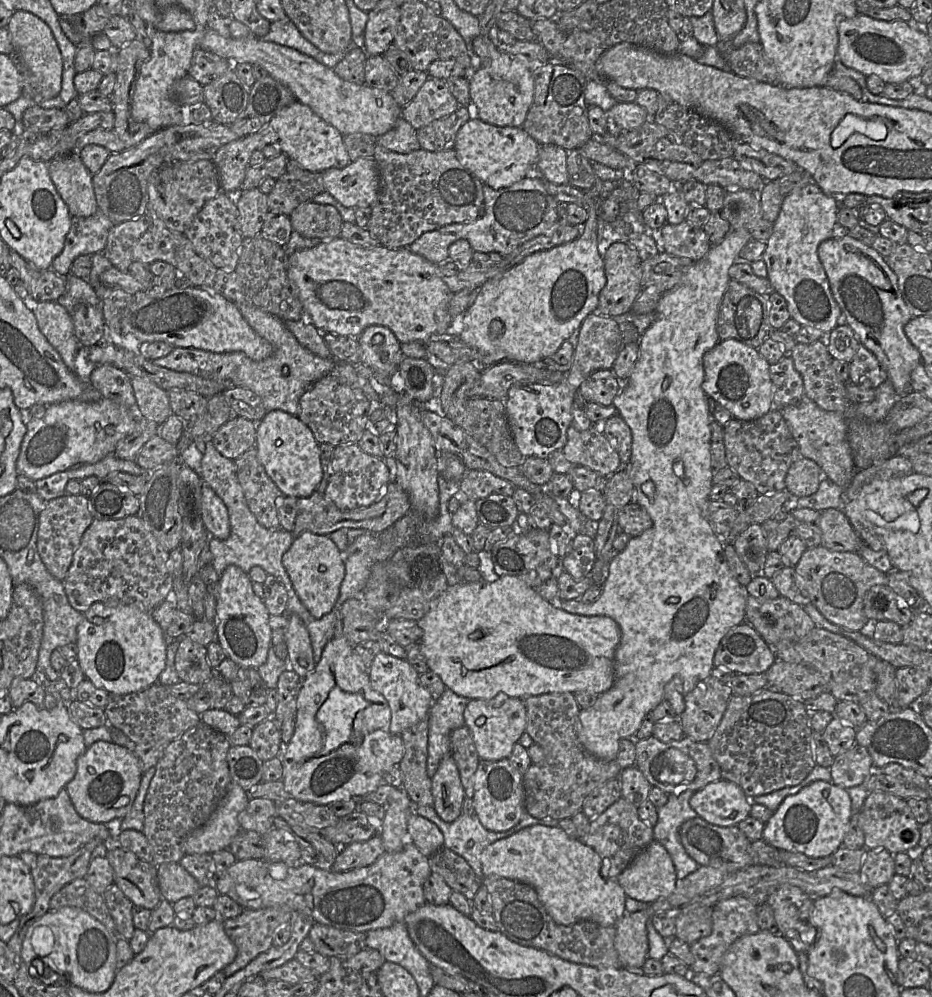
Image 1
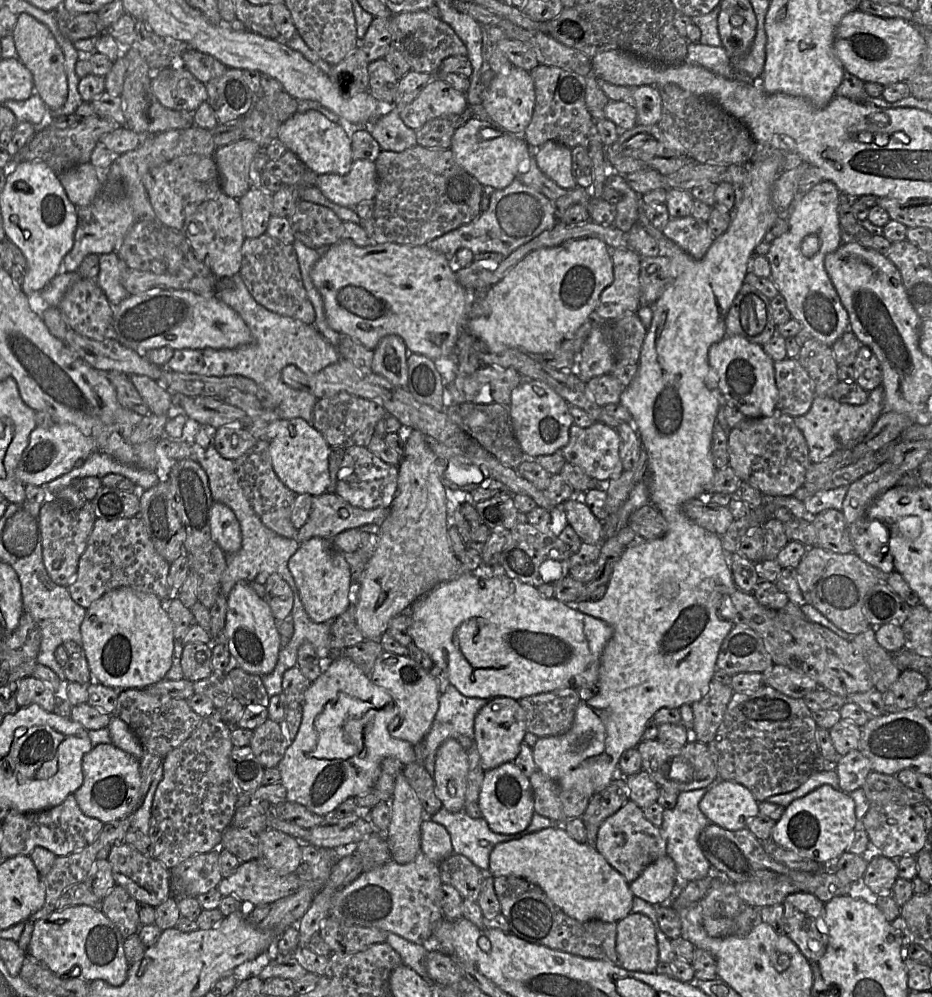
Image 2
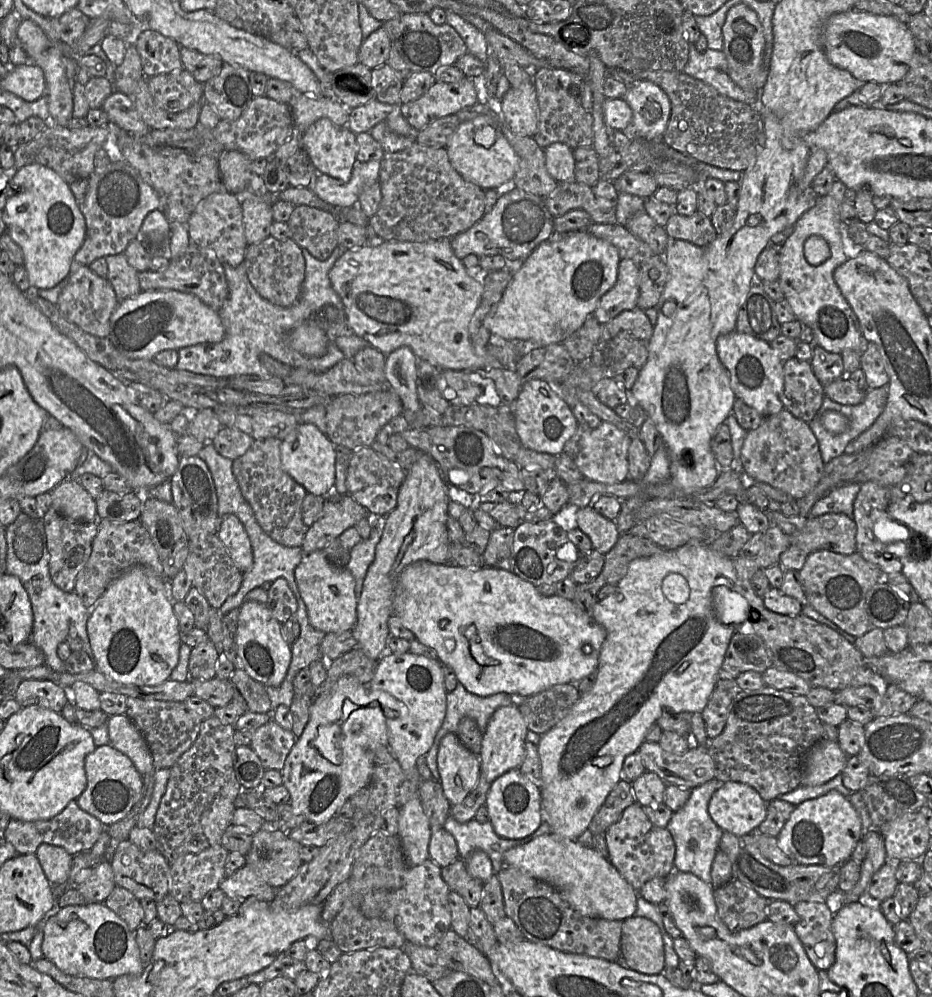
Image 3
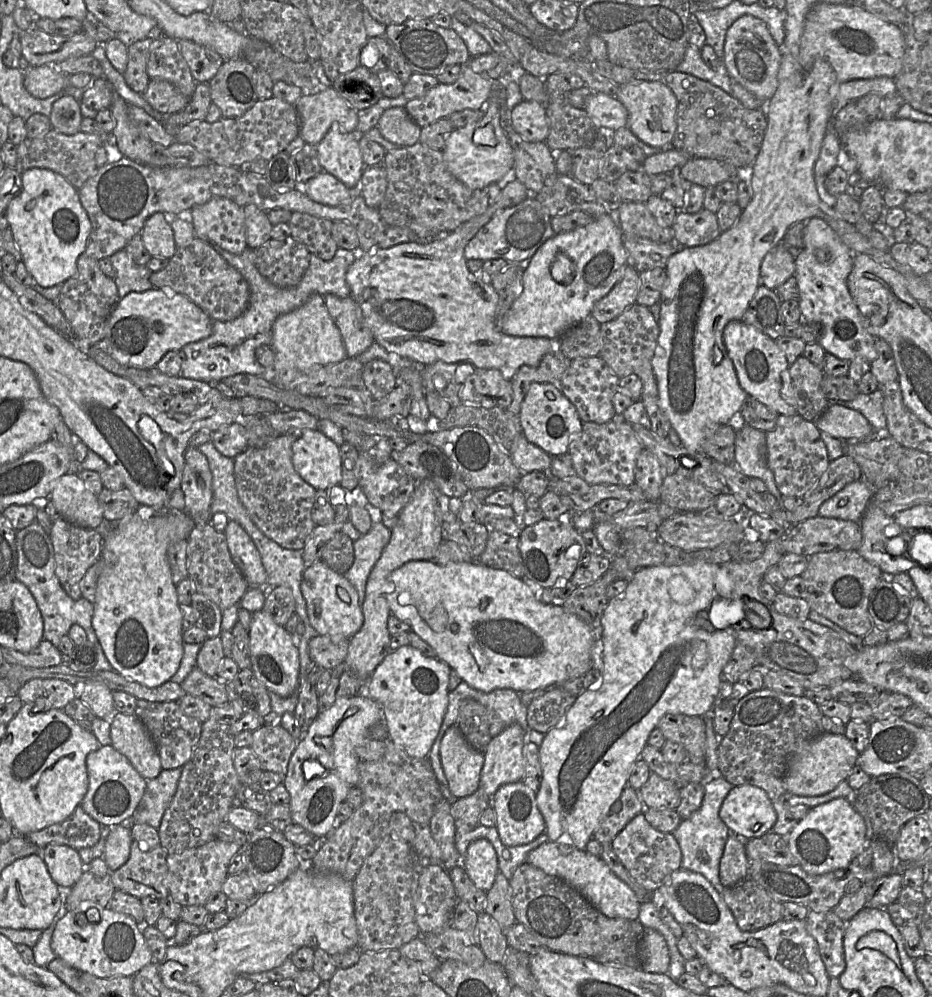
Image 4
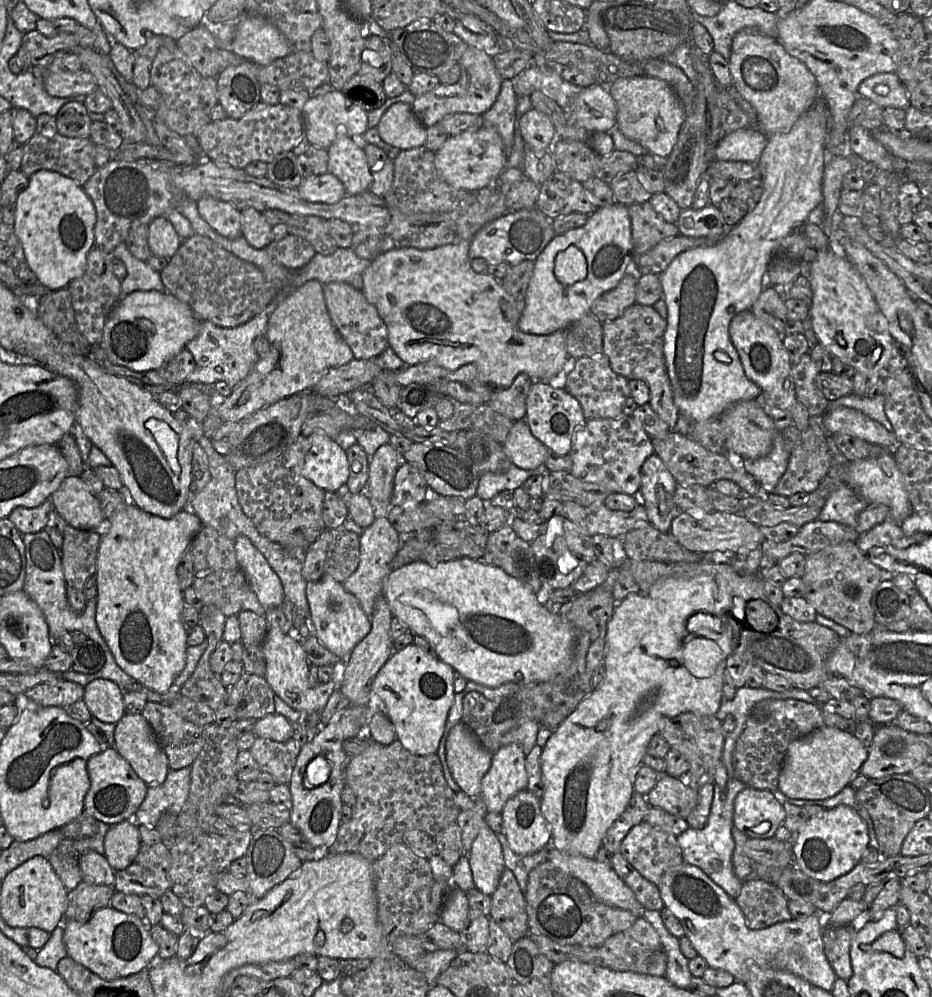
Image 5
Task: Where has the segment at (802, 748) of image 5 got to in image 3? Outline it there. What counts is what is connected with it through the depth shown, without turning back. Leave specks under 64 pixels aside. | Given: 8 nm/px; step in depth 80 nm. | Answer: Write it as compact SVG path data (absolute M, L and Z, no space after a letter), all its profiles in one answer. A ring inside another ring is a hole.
M820 739L806 754L802 783L806 786L821 786L841 774L848 755L835 741Z

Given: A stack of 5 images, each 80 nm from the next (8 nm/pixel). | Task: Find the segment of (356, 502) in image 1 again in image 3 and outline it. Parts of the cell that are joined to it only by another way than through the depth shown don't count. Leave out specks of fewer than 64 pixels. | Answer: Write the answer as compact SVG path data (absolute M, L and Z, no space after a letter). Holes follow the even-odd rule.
M370 446L352 450L346 471L347 494L369 513L387 515L397 504L399 488L406 477L406 471L391 462Z

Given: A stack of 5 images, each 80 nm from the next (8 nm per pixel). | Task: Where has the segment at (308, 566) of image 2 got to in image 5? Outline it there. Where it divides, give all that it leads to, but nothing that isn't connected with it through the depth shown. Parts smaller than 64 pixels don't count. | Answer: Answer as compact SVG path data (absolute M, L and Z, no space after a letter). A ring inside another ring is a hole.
M324 573L320 579L308 581L306 598L315 635L328 650L338 657L348 657L353 648L370 632L371 619L362 609L359 600L330 575Z

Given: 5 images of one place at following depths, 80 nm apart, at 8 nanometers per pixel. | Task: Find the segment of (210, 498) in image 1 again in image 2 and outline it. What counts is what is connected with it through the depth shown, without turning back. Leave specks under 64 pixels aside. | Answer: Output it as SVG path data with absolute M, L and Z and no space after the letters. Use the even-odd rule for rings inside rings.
M214 501L210 516L211 538L226 554L240 550L242 534L234 512L225 504Z

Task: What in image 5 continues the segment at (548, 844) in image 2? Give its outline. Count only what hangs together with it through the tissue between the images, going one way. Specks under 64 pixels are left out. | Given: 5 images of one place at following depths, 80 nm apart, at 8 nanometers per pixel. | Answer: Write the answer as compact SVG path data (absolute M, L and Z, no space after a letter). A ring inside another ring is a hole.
M556 848L549 849L547 861L581 880L603 903L631 911L641 917L644 908L611 866L579 854L562 852Z

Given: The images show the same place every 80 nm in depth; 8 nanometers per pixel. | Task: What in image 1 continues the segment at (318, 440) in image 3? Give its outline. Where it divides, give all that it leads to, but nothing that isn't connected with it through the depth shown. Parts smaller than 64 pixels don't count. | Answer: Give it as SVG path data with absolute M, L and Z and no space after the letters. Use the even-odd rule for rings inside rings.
M281 410L267 411L257 423L255 447L267 475L285 497L302 498L316 491L323 477L319 443L298 416Z

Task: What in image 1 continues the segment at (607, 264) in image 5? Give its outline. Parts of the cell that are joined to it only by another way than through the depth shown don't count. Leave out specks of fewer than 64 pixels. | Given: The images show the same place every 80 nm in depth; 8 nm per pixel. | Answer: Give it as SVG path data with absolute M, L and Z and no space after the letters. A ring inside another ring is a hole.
M586 192L586 197L588 218L578 238L535 252L499 278L487 281L464 312L464 329L459 336L482 352L483 365L539 362L554 354L597 308L606 276L603 256L598 251L598 215L593 194Z

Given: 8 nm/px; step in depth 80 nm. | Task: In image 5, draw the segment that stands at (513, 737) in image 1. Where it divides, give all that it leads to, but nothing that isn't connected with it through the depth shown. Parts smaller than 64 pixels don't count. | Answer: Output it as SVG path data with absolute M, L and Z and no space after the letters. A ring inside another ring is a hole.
M516 743L502 746L492 754L491 766L482 779L481 789L487 811L501 813L510 798L527 790L525 757Z

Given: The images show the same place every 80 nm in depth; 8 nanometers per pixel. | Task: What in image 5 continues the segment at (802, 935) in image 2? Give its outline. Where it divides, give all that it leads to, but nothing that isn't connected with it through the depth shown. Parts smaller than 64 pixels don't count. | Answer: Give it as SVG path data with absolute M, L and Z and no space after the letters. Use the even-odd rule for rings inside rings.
M852 925L825 926L822 929L824 953L838 978L848 980L853 973L850 958Z

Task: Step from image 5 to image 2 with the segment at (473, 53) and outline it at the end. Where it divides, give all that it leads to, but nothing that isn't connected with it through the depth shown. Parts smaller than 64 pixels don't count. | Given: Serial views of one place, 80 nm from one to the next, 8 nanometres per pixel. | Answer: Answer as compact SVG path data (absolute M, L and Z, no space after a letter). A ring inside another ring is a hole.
M434 74L420 94L411 103L399 109L404 123L417 131L428 121L462 113L467 107L466 94L455 90Z

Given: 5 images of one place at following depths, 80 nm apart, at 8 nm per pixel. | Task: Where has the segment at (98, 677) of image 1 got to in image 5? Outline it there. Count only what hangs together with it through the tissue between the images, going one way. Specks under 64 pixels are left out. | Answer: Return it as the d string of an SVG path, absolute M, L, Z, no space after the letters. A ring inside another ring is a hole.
M127 502L102 528L95 573L97 627L117 665L137 683L158 693L175 688L174 679L186 663L187 630L181 620L185 602L177 577L177 565L202 526L200 518L191 509L184 509L171 518L162 518Z

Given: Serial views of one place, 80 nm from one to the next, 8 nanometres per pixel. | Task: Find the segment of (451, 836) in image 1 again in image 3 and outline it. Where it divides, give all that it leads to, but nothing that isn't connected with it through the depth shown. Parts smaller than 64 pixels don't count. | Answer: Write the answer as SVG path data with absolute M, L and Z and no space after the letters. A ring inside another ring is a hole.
M451 815L445 821L443 828L454 837L460 858L466 860L476 850L487 853L492 861L494 875L505 867L503 855L507 850L552 832L550 825L543 821L533 834L525 838L506 839L496 834L490 821L480 823L472 819L460 823Z

